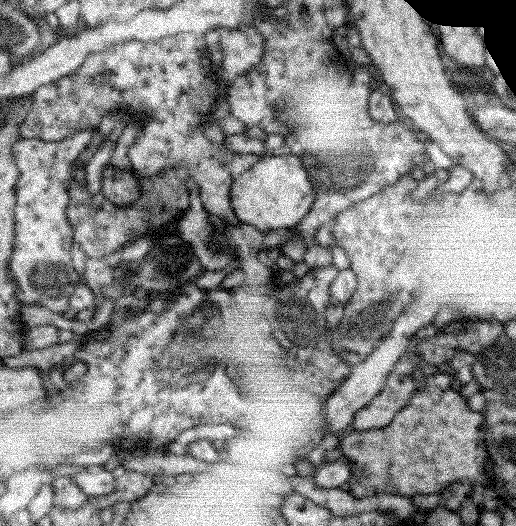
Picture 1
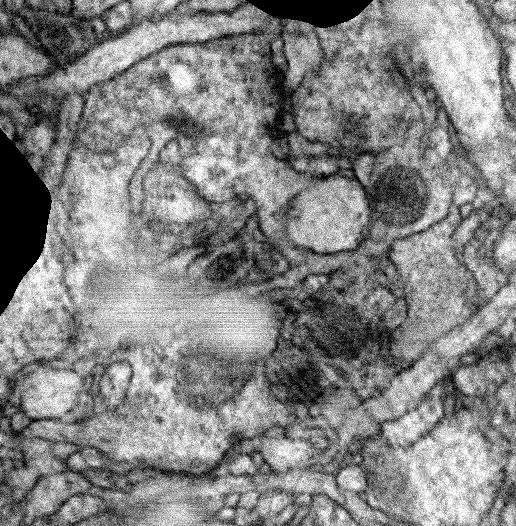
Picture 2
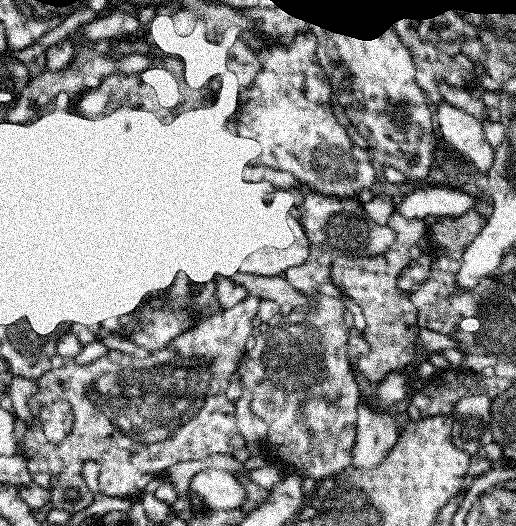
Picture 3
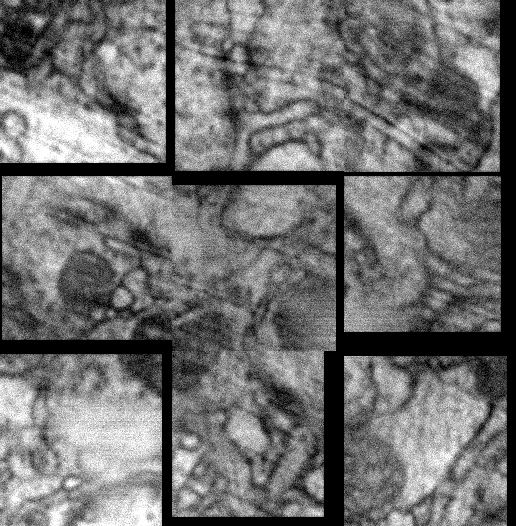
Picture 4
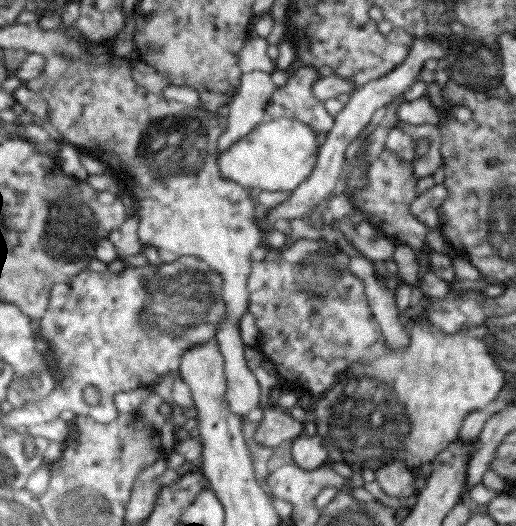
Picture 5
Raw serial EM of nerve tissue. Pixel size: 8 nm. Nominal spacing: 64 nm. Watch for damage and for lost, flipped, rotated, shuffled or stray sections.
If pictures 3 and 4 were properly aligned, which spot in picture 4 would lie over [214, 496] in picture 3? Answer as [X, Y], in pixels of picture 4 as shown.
[245, 448]

